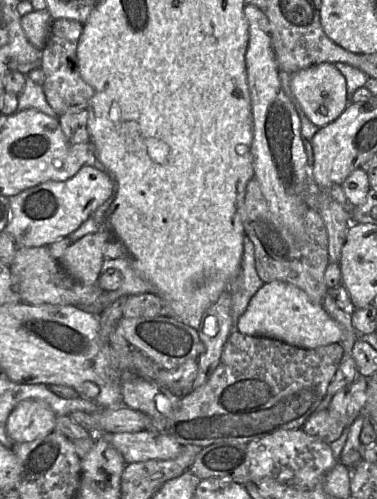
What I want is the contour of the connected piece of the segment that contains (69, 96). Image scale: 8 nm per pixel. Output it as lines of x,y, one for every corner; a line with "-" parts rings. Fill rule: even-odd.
53,20
48,40
42,49
40,67
45,79
42,89
47,103
59,116
65,113
78,112
86,109
92,96
91,88
80,76
77,66
77,47
83,24
75,20

